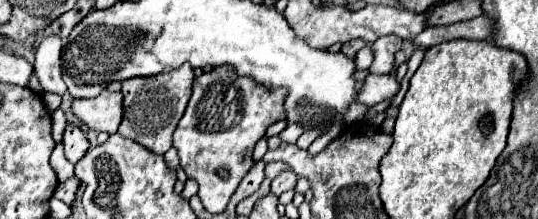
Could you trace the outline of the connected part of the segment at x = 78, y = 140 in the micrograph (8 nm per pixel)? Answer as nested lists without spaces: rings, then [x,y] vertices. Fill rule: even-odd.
[[[71,123],[65,127],[63,145],[65,145],[65,157],[67,157],[73,165],[83,159],[87,147],[89,147],[85,133],[83,133],[77,125],[71,125]]]

